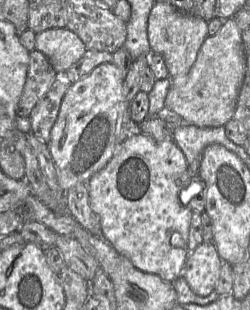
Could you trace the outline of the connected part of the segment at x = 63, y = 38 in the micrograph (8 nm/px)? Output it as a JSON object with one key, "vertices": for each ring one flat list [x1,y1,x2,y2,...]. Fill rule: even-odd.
{"vertices":[[66,27,36,34,35,49,49,59,56,72,67,71,87,51,78,35]]}

